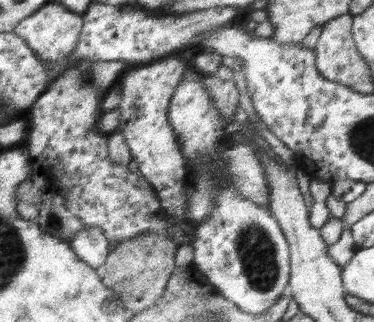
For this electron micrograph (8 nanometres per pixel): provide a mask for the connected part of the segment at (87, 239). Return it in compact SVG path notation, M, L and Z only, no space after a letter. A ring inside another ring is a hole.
M85 226L70 241L71 248L89 266L102 270L110 253L109 240L99 226Z

